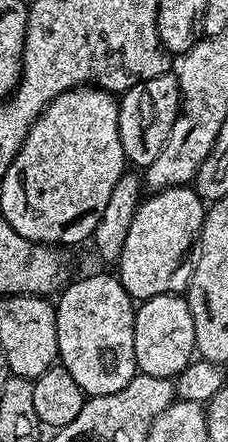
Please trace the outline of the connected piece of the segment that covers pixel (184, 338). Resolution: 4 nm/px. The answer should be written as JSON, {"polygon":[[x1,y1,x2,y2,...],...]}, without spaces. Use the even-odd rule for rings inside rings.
{"polygon":[[160,294,144,299,136,307,135,360,140,373,147,376,176,379,190,362,194,361,195,320,191,320,191,308,181,294]]}

